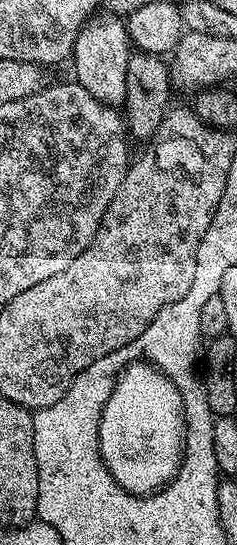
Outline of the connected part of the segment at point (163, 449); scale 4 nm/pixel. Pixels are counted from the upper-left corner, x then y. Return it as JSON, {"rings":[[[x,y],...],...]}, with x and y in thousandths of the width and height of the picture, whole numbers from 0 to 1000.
{"rings":[[[557,664],[494,692],[485,714],[439,741],[418,780],[439,853],[536,905],[637,910],[764,859],[776,783],[776,736],[730,699],[624,664]]]}

